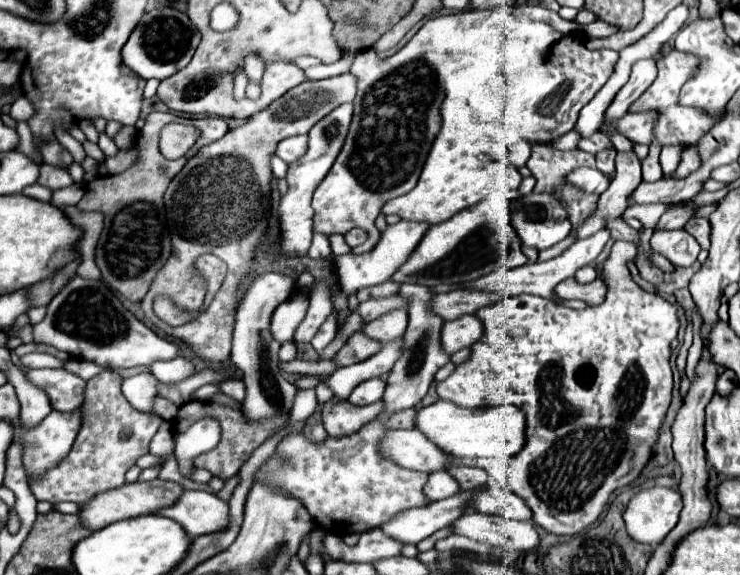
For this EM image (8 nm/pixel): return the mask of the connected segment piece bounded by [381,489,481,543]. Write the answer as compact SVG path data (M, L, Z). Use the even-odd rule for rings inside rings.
M481 489L459 491L457 495L447 497L443 501L435 501L423 507L401 511L381 529L393 539L399 539L403 543L419 543L427 539L429 535L433 535L435 531L449 527L455 519L459 519L469 499L473 499L479 491Z

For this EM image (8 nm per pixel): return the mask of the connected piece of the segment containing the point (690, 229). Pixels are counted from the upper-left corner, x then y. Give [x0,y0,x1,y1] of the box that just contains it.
[683,217,711,249]

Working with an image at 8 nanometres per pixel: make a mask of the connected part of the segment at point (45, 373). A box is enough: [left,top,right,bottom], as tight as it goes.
[27,369,85,411]

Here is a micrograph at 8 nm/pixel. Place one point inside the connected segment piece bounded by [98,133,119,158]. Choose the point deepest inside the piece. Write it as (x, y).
(107, 145)

